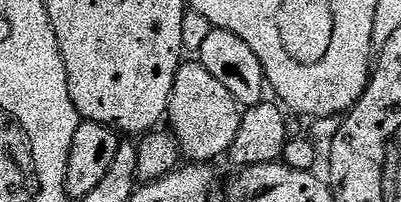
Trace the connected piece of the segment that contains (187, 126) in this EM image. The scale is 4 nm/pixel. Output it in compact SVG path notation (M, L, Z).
M199 62L182 63L175 74L175 86L169 99L167 124L174 138L179 142L181 155L189 162L213 162L216 156L224 157L229 151L231 142L235 142L235 134L239 134L239 122L243 105L238 102Z

